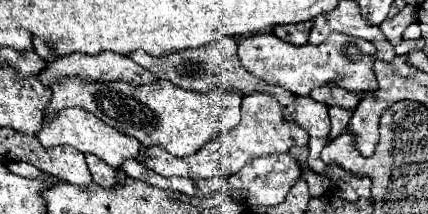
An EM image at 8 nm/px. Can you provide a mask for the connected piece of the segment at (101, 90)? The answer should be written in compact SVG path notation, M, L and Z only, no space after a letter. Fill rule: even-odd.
M67 80L55 84L53 98L45 108L43 120L53 120L61 110L81 106L113 126L115 130L137 138L143 146L161 146L173 156L191 156L199 152L219 132L231 130L239 124L241 96L237 92L211 92L199 94L177 88L169 80L157 80L147 86L133 86L127 82L89 84L83 80Z

